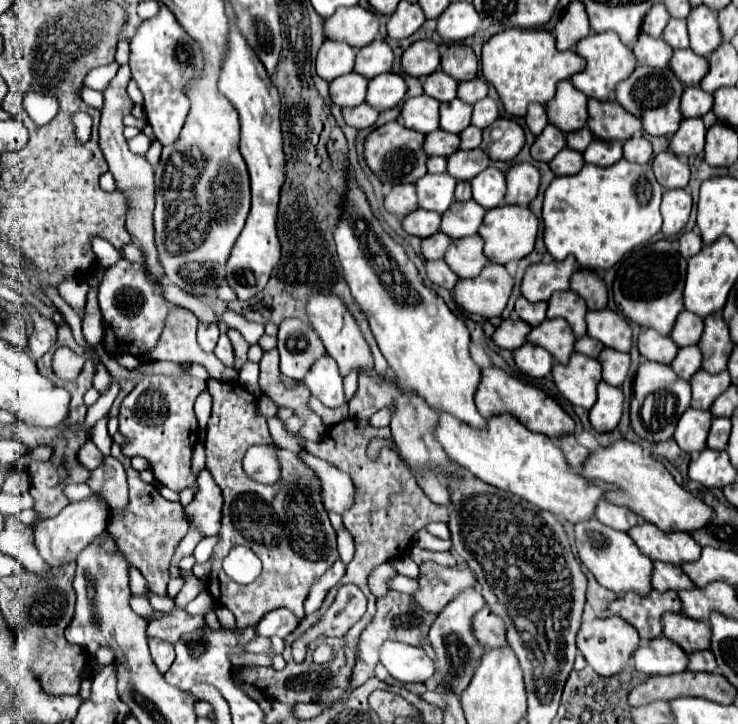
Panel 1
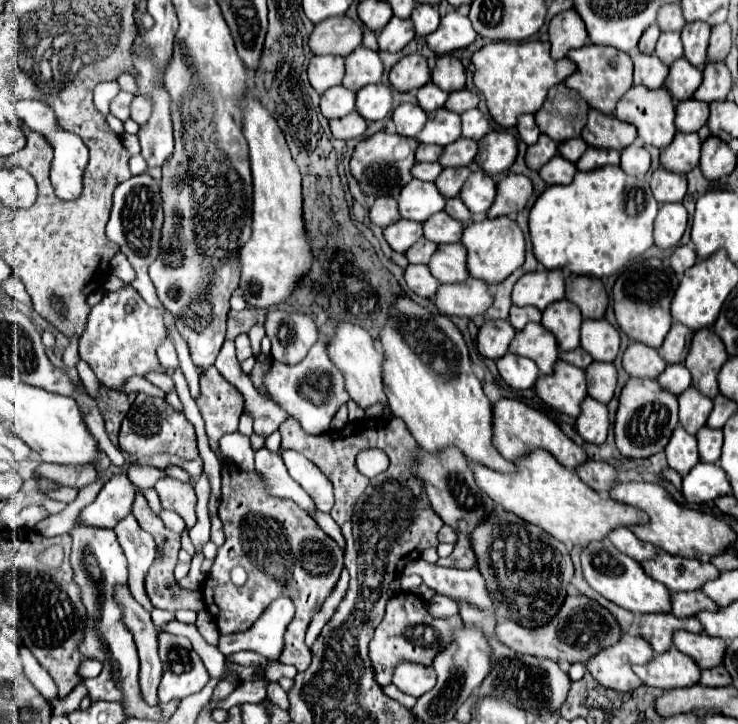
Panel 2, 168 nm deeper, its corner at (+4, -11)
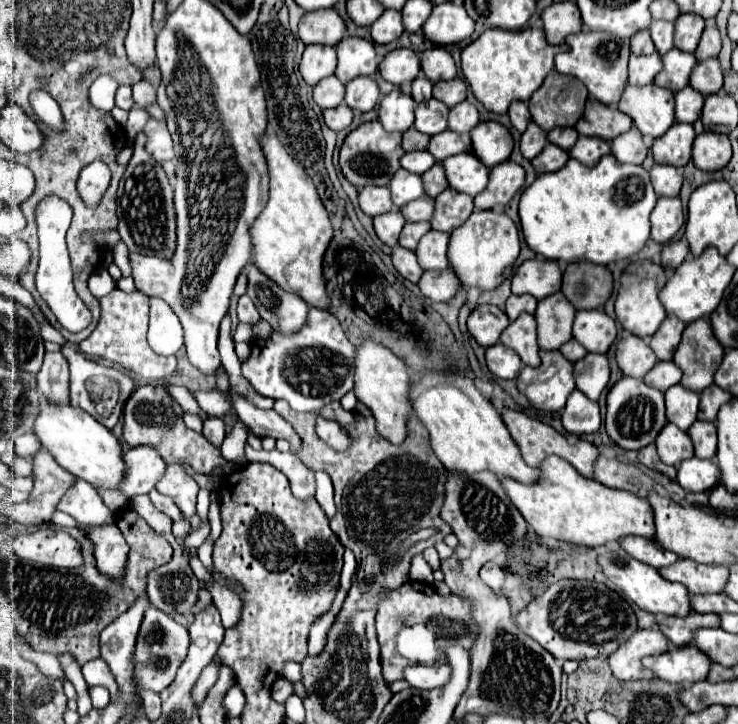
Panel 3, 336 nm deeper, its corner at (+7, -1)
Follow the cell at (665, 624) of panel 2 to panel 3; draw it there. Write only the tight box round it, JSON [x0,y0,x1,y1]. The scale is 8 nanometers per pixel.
[659,613,719,647]

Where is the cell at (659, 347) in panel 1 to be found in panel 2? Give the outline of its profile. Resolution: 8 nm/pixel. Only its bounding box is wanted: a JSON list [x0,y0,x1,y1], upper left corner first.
[622,343,666,379]

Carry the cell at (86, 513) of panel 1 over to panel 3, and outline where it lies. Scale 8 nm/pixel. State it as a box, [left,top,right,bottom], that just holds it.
[119,445,167,497]

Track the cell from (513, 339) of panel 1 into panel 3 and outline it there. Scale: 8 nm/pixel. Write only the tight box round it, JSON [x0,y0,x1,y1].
[467,305,509,347]

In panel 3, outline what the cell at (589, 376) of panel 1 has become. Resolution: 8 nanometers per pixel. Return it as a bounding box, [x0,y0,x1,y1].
[517,351,575,411]

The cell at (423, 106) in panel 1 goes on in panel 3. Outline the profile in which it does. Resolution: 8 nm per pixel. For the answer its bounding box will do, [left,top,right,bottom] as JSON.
[379,89,417,133]

